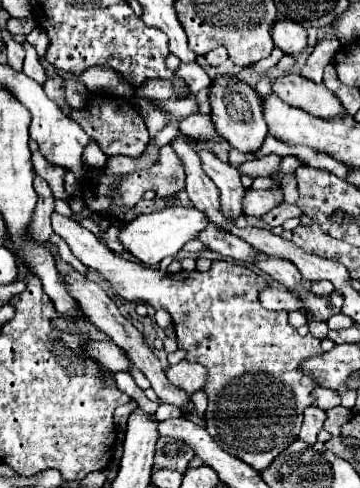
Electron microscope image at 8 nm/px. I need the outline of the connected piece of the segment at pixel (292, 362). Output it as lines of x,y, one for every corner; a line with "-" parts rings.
53,214
53,230
59,234
71,248
71,252
91,270
97,270
113,290
127,302
143,302
153,308
163,308
169,312
173,320
173,328
177,332
179,348
187,352
187,362
203,364
209,370
205,392
209,396
209,406
205,412
205,428
209,436
231,456
243,460
257,472
263,472
297,436
303,424
303,410
315,404
311,392
319,386
301,370
301,360
319,356
323,350
319,348
319,338
307,334
301,336
291,324
287,312
269,312
259,302
259,292
269,284
263,276
257,276
247,266
215,260
211,270
207,272
161,272
155,268
147,268
139,262
123,260
115,252
111,252
103,242
97,240
93,232
83,228
73,218

